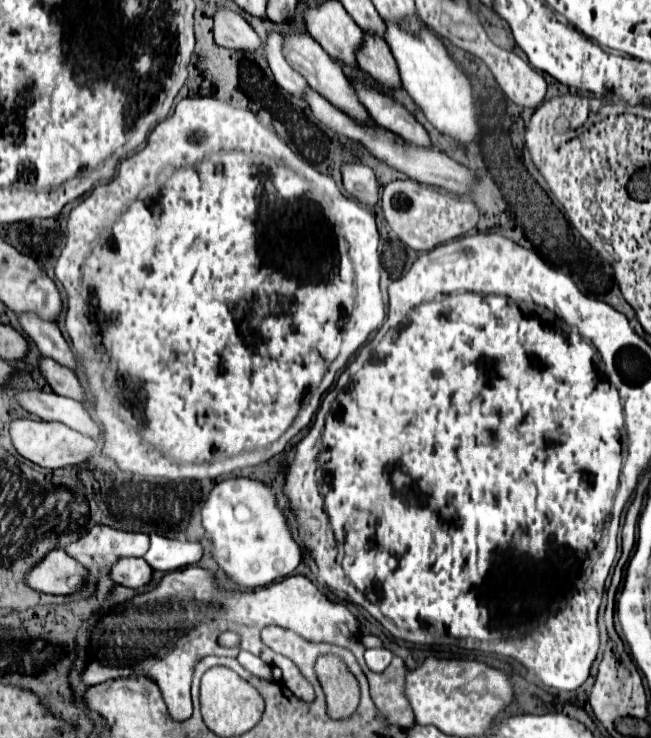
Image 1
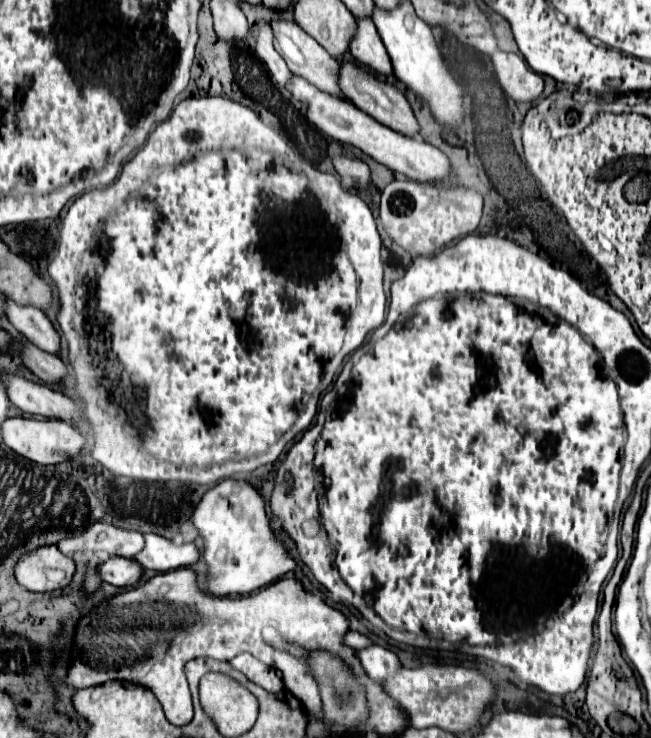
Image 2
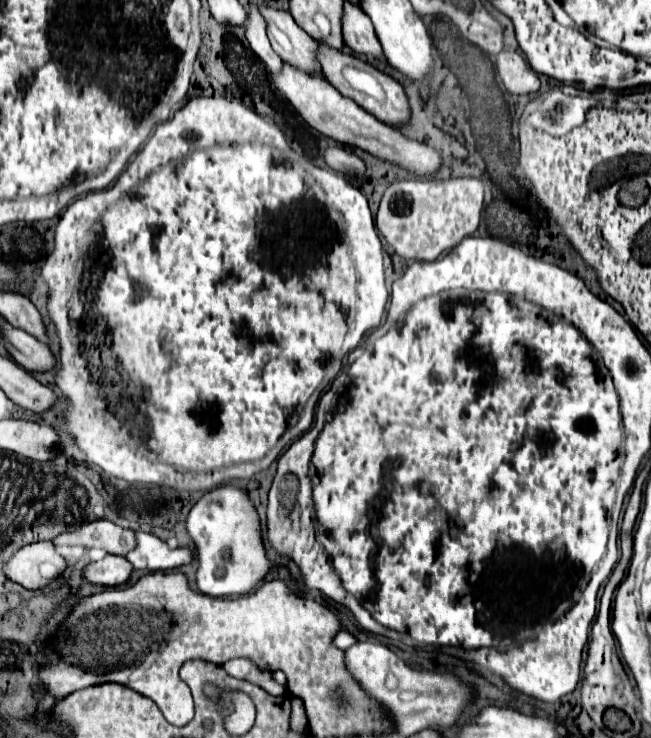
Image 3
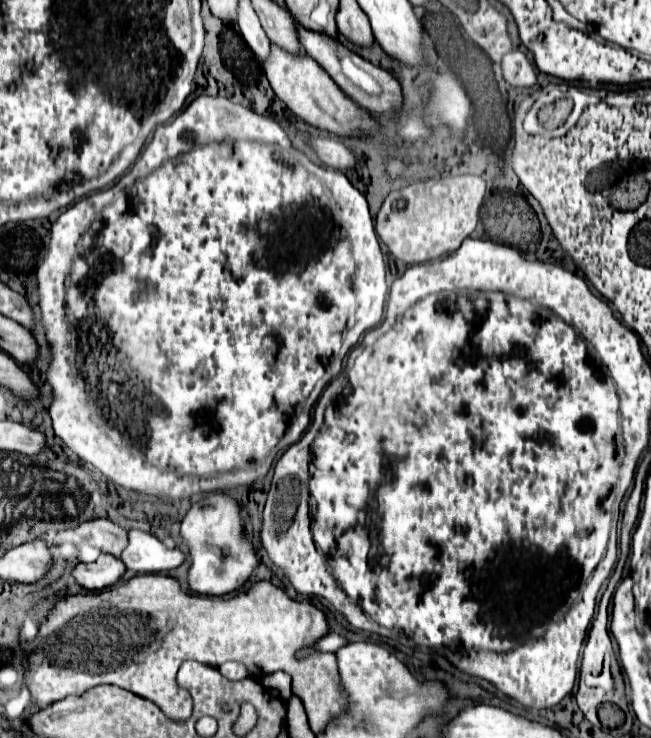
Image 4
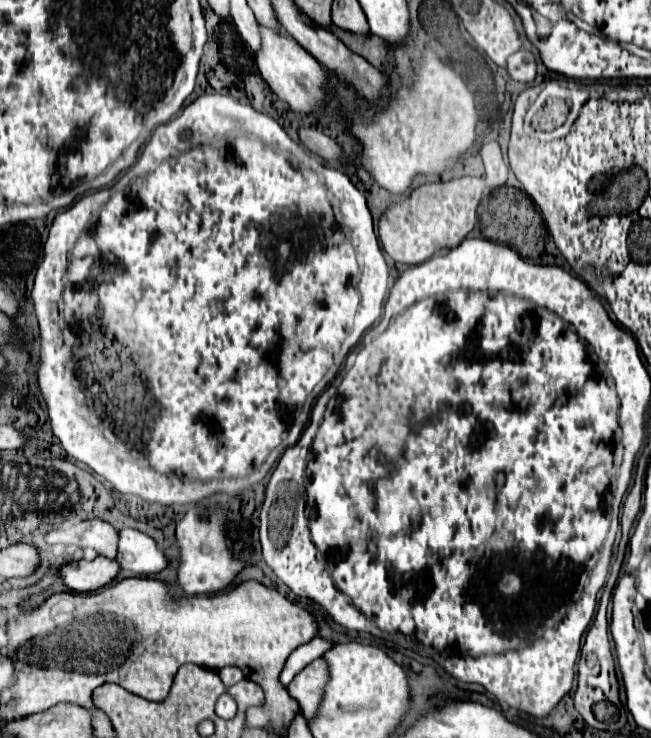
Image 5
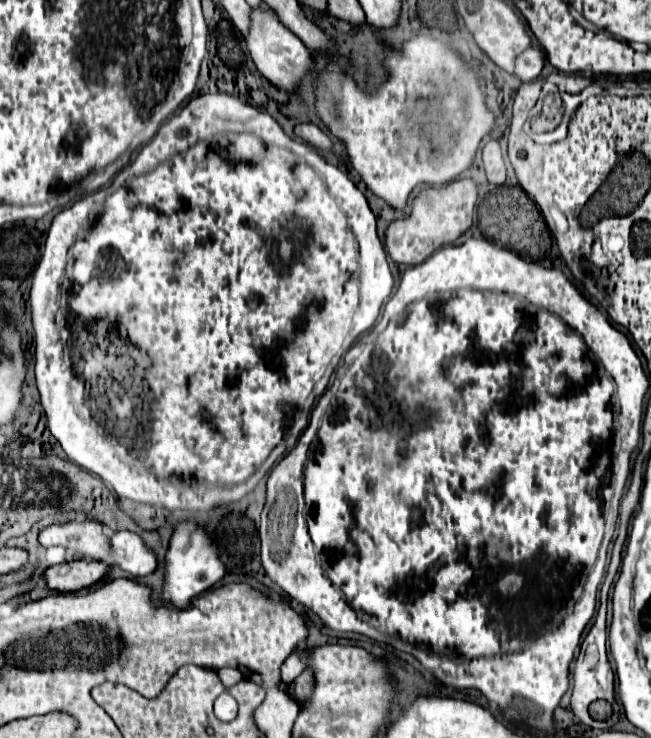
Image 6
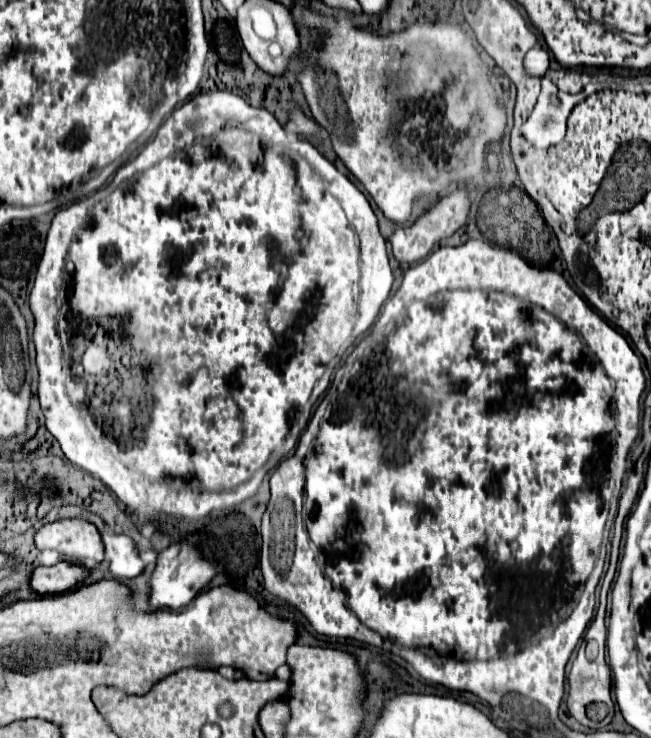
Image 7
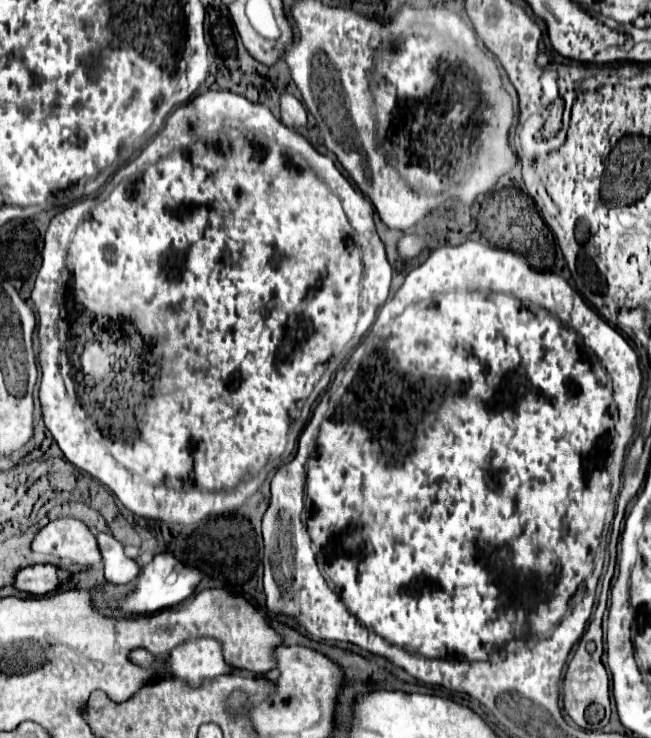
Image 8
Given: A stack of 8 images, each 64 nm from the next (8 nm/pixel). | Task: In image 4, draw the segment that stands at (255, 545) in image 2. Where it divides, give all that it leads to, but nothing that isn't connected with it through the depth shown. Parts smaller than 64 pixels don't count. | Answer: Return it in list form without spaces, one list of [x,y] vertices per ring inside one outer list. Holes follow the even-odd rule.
[[[224,492],[206,494],[204,500],[192,504],[184,522],[182,538],[186,540],[192,556],[190,566],[190,588],[206,596],[224,596],[232,594],[246,586],[254,570],[260,566],[260,558],[252,542],[244,534],[244,520],[240,514],[240,504],[236,498]]]

